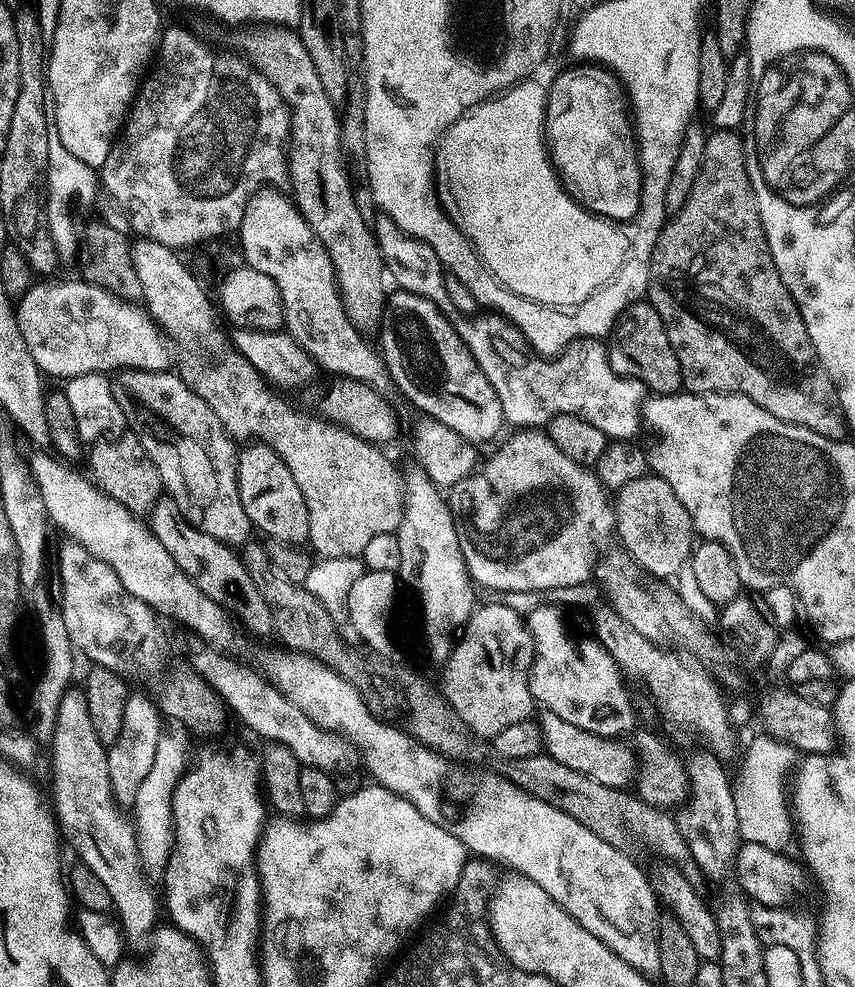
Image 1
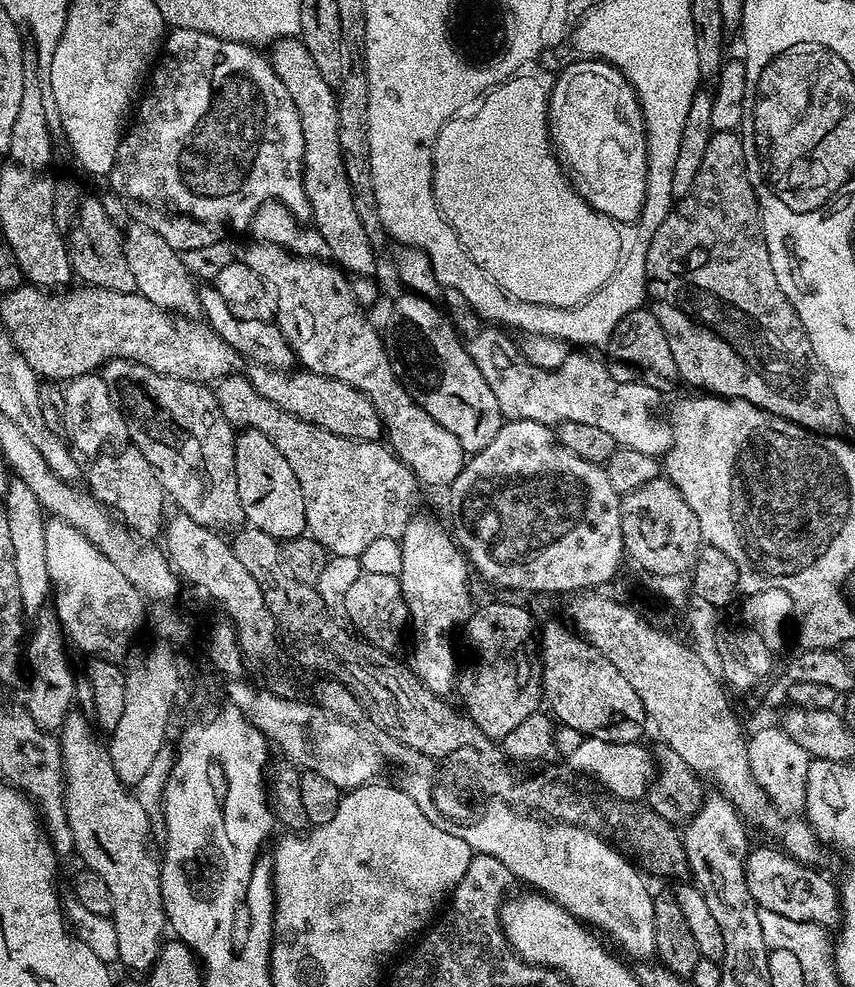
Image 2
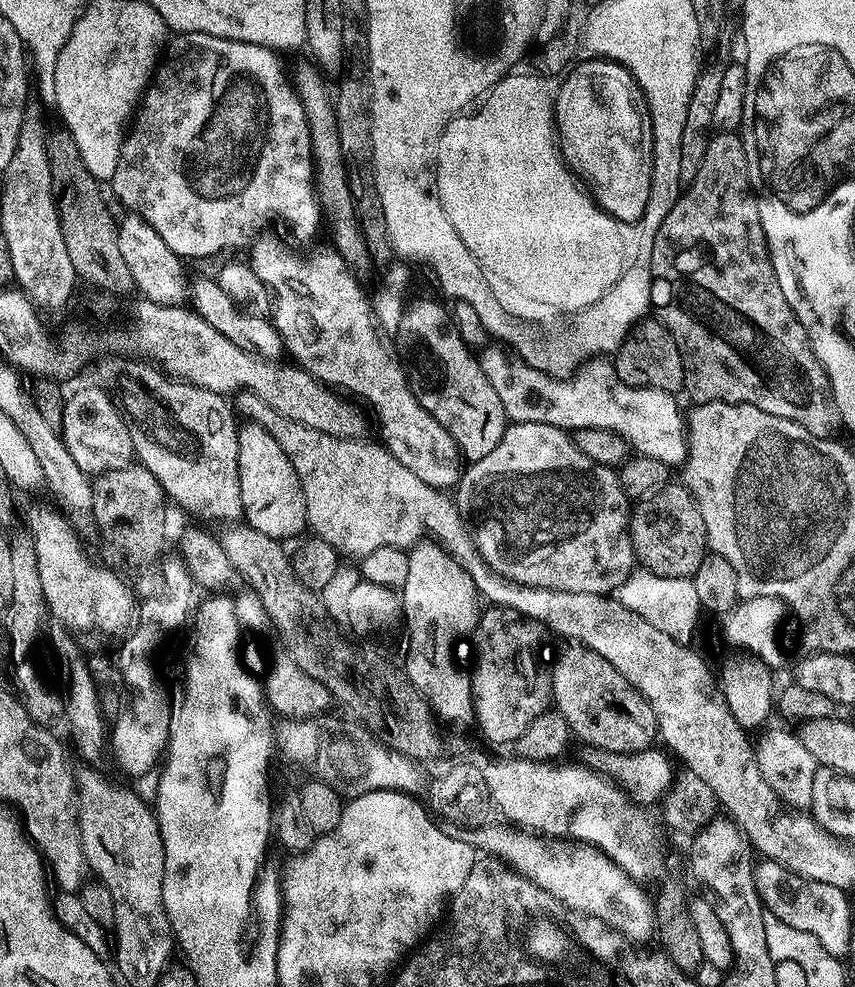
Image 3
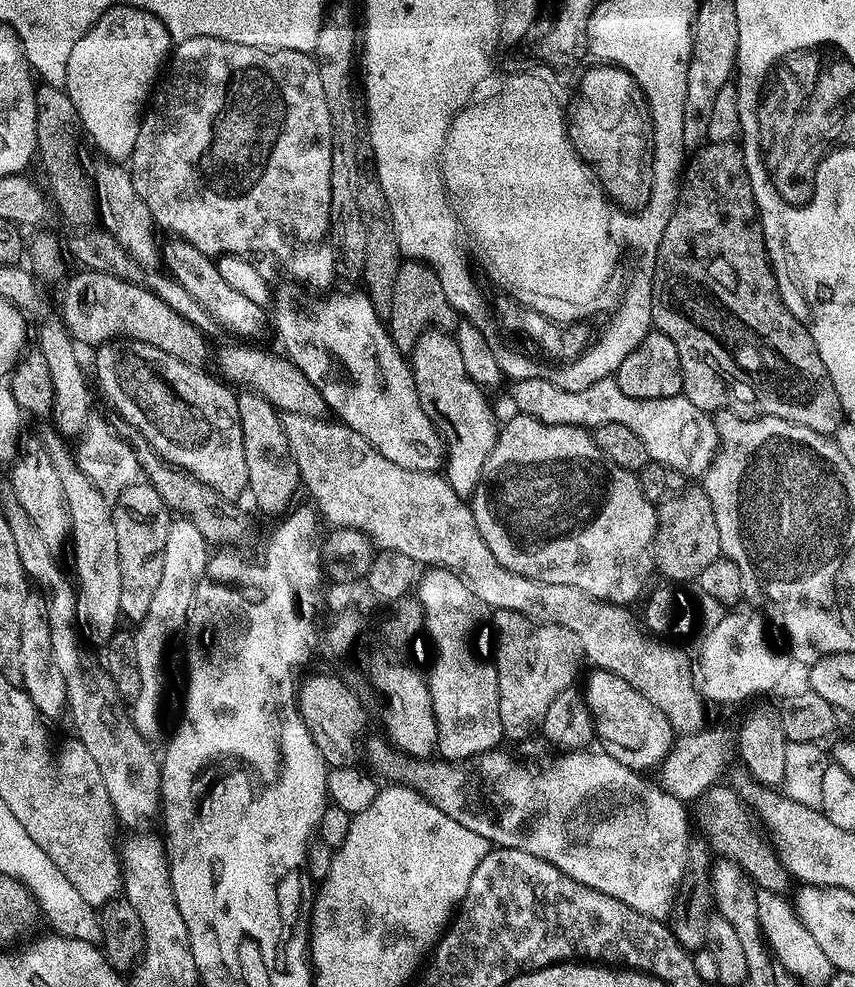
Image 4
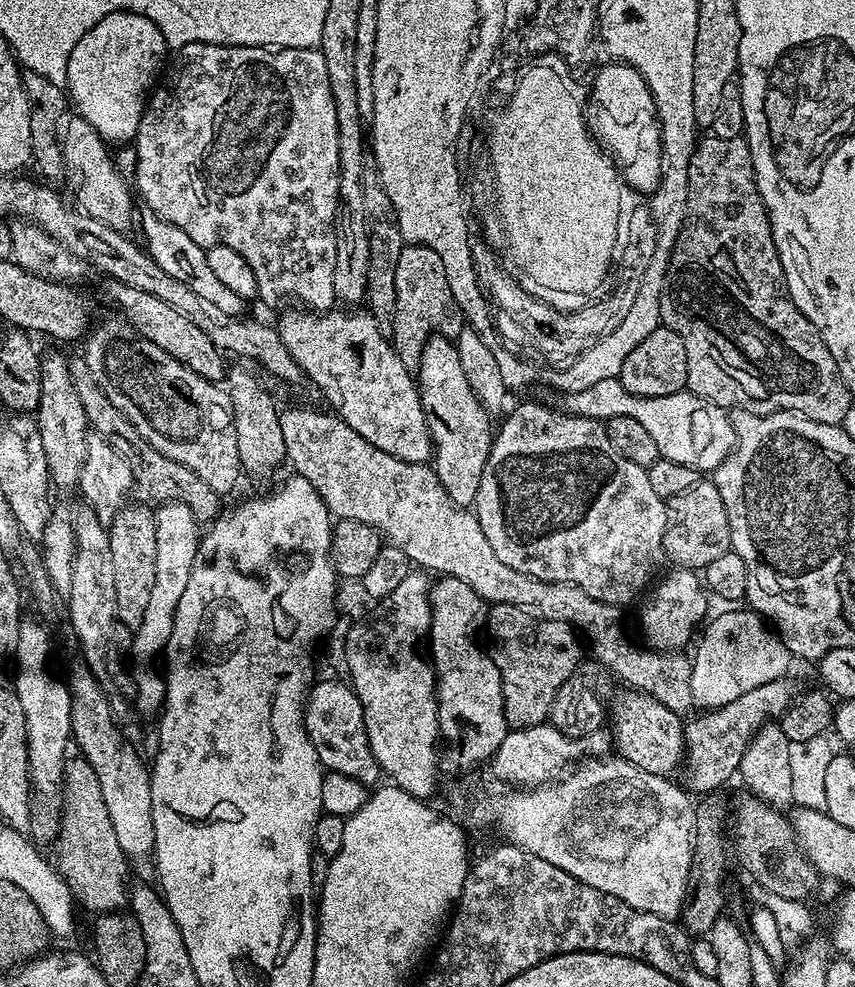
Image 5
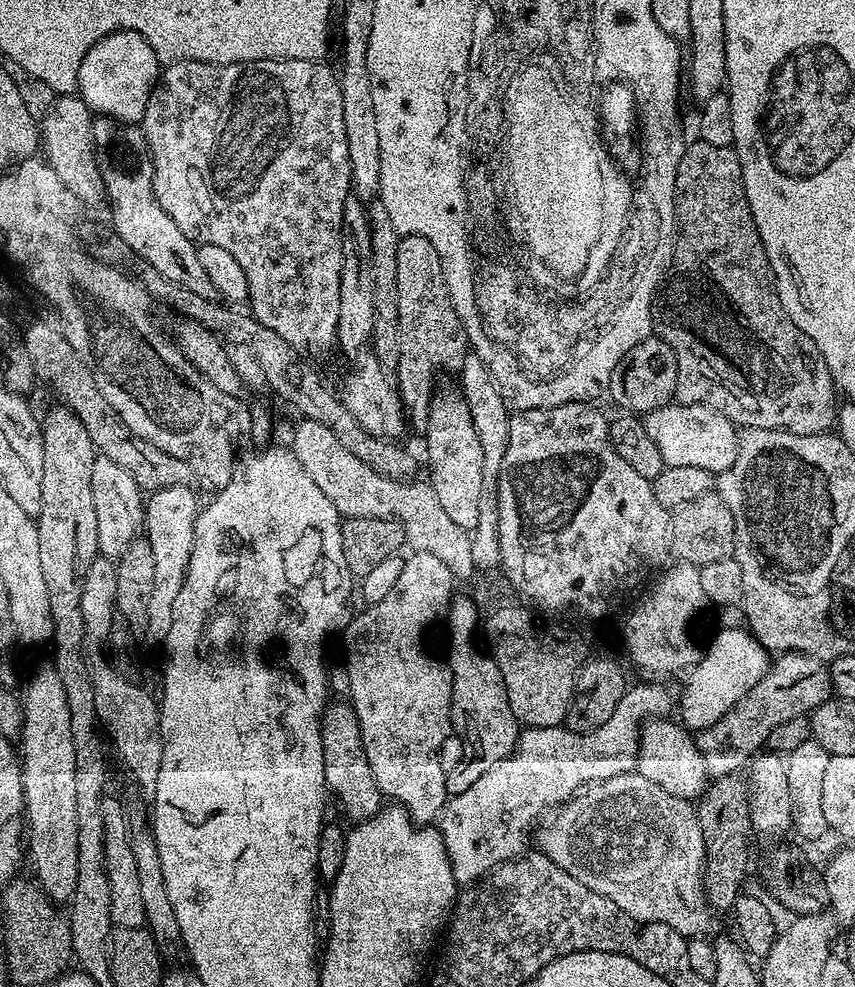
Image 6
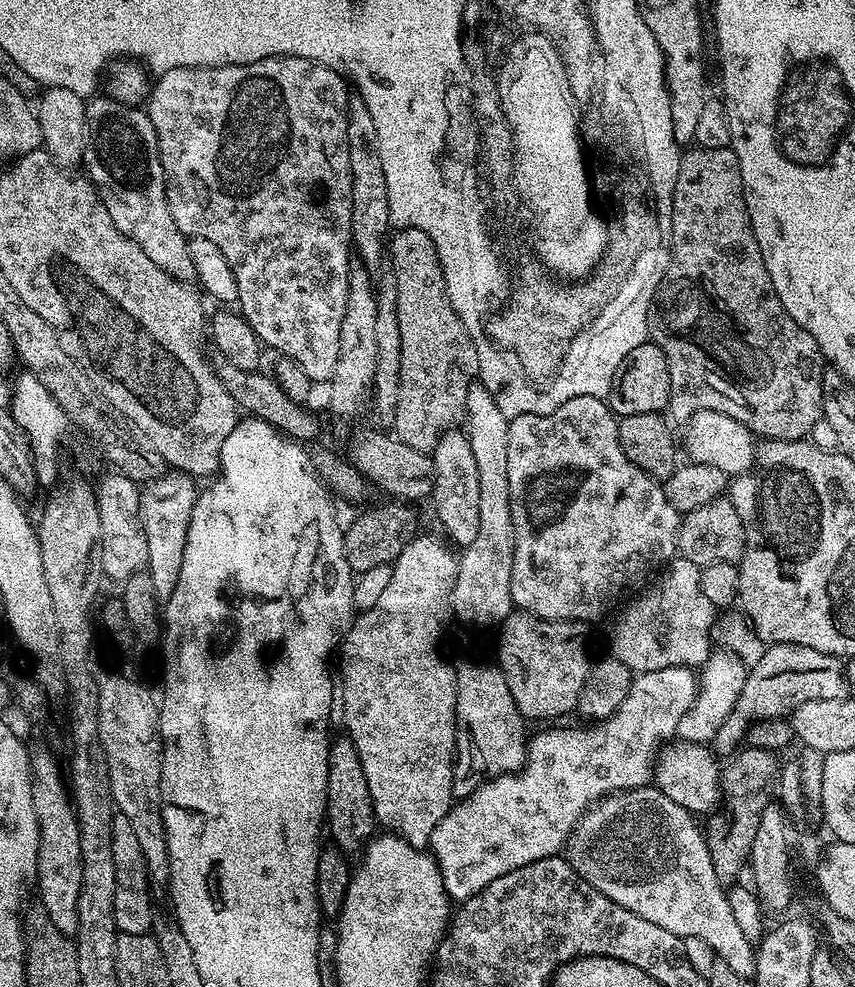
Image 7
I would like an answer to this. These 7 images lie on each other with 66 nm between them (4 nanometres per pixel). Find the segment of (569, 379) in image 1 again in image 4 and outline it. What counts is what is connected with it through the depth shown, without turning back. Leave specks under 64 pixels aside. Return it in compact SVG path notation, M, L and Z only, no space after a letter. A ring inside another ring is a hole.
M531 377L529 380L517 379L516 385L512 388L512 400L516 403L515 411L525 416L533 416L535 420L541 420L547 424L574 424L581 428L593 429L599 424L606 422L616 422L626 426L638 438L642 438L643 445L646 446L648 457L653 463L663 465L669 471L682 472L701 477L708 469L719 447L719 436L716 432L716 423L713 417L694 406L687 396L671 396L660 399L638 399L624 394L620 387L616 385L615 379L605 378L586 386L586 390L577 392L567 392L552 385L548 380L540 380L538 377Z

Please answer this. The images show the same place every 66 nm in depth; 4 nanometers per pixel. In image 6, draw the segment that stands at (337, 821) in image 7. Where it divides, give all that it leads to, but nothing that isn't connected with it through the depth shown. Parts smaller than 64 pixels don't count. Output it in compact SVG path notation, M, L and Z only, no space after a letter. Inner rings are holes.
M329 703L324 709L324 719L320 722L322 738L322 754L324 755L324 783L327 791L336 795L338 803L344 807L346 815L352 822L369 820L382 807L380 788L374 778L374 770L370 770L370 762L366 758L366 750L362 746L362 730L358 726L358 718L354 714L351 703Z

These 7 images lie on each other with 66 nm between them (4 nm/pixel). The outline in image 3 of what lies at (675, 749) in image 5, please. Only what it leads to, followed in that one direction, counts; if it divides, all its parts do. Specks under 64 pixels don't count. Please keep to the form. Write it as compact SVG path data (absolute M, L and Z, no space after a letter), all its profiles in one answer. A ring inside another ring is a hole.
M575 642L567 645L568 649L561 654L560 658L553 665L552 673L552 700L557 711L562 713L568 719L570 732L573 737L585 740L592 748L601 748L605 754L614 752L641 752L647 748L653 747L657 739L656 715L646 702L646 698L637 688L630 686L602 654L594 654L585 644Z

